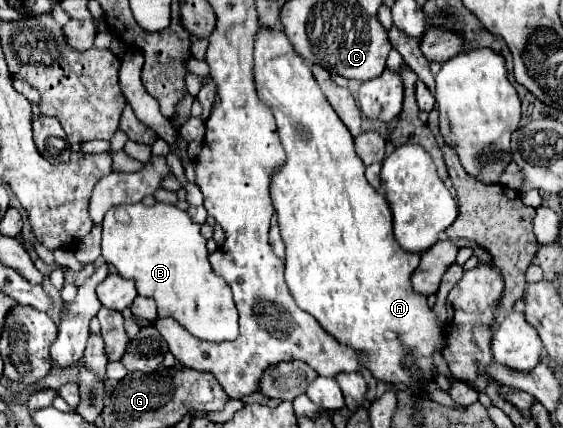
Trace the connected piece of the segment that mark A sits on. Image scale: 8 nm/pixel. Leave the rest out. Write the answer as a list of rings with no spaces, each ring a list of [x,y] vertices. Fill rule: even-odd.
[[[264,25],[258,27],[256,37],[254,37],[254,69],[252,69],[252,75],[254,75],[254,83],[256,83],[256,91],[258,91],[260,101],[264,105],[268,105],[272,109],[272,113],[274,113],[274,119],[276,119],[276,125],[278,125],[278,135],[280,135],[280,141],[284,145],[284,151],[286,151],[286,163],[280,165],[270,177],[270,195],[272,195],[274,209],[276,209],[276,215],[278,215],[280,235],[282,235],[282,241],[286,245],[286,283],[288,283],[288,289],[290,289],[294,301],[306,313],[310,313],[336,341],[346,343],[346,345],[354,347],[360,353],[364,351],[366,353],[364,365],[376,379],[382,379],[382,381],[386,381],[386,383],[390,383],[394,387],[400,387],[400,389],[404,389],[404,387],[408,387],[408,389],[422,389],[422,383],[432,381],[432,377],[434,377],[434,373],[432,373],[432,353],[436,349],[444,347],[444,331],[438,325],[434,311],[428,307],[426,297],[424,295],[416,295],[412,291],[412,285],[410,285],[410,275],[418,267],[422,255],[420,253],[408,253],[396,243],[394,233],[392,233],[392,211],[390,211],[390,205],[384,199],[384,195],[380,195],[366,181],[366,177],[364,177],[364,163],[356,155],[356,149],[354,149],[354,137],[348,135],[348,129],[344,127],[344,123],[340,123],[340,119],[336,119],[336,111],[332,111],[332,105],[328,103],[328,99],[324,99],[324,93],[320,91],[320,87],[318,87],[318,83],[316,83],[316,79],[312,75],[312,69],[308,65],[304,65],[304,59],[300,55],[296,55],[292,43],[288,43],[288,37],[284,35],[282,29],[270,29],[270,27],[264,27]]]

